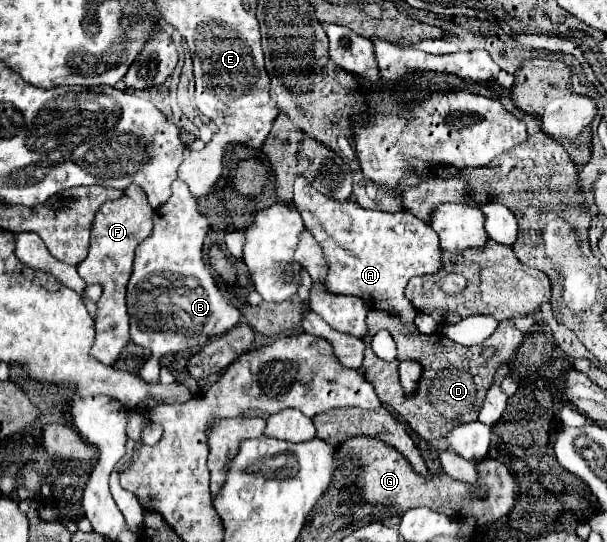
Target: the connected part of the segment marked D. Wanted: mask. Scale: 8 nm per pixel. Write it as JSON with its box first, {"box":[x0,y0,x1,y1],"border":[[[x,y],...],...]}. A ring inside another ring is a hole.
{"box":[362,310,524,442],"border":[[[370,310],[366,316],[366,326],[368,326],[368,332],[362,338],[362,342],[366,346],[364,360],[362,360],[366,380],[374,384],[378,398],[384,404],[392,406],[394,412],[398,412],[410,424],[410,428],[428,442],[438,440],[442,434],[446,434],[446,430],[450,430],[450,426],[478,420],[478,410],[494,380],[494,372],[500,368],[500,364],[504,364],[512,358],[512,354],[518,350],[518,346],[522,344],[522,338],[524,338],[524,334],[520,330],[516,330],[514,322],[506,320],[506,322],[500,322],[498,328],[494,330],[494,334],[490,338],[486,338],[482,344],[462,346],[440,332],[426,336],[426,334],[418,332],[416,326],[402,326],[402,322],[398,322],[398,318],[390,318],[390,314],[382,314],[382,310]],[[378,330],[388,330],[392,334],[392,338],[396,342],[396,350],[398,350],[394,362],[384,362],[372,352],[370,340]],[[484,348],[494,348],[494,354],[484,356],[482,354]],[[402,360],[420,360],[420,366],[422,366],[420,386],[418,386],[416,394],[412,394],[412,396],[406,396],[400,386],[398,364]]]}

